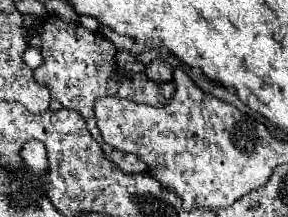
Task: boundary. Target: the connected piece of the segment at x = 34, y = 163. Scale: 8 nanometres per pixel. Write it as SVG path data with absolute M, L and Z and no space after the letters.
M29 141L25 143L21 157L29 169L29 175L41 175L47 169L47 155L45 155L45 145L39 141Z

